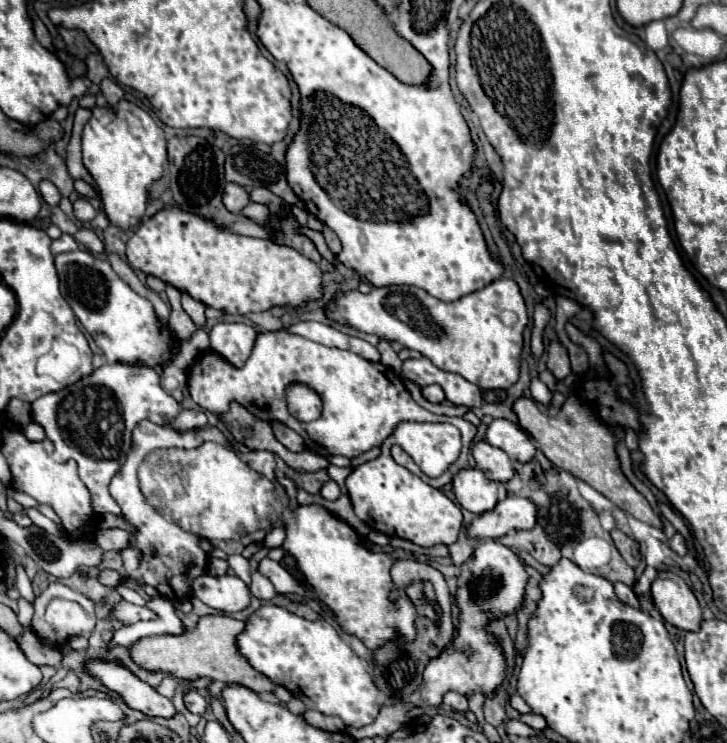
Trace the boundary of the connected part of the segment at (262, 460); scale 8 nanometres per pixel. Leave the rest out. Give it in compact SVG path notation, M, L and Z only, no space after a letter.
M256 451L256 461L248 462L248 466L260 474L264 474L268 480L276 482L275 455L268 451Z

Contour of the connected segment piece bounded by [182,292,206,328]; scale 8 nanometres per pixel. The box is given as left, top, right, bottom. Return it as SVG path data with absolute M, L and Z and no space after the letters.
M186 292L182 294L182 306L184 306L184 310L188 312L188 316L192 318L192 322L200 328L200 326L204 326L206 324L206 316L204 316L204 304L202 302L198 302L198 300L194 300L192 296L188 296Z

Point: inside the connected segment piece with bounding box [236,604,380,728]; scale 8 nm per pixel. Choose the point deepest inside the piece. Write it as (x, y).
(310, 659)

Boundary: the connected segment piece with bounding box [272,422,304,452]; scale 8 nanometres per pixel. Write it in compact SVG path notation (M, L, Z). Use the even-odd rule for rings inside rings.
M272 422L272 428L274 428L274 436L278 438L278 442L282 442L288 450L292 450L292 452L302 452L304 450L304 442L302 442L298 432L284 426L282 422Z

